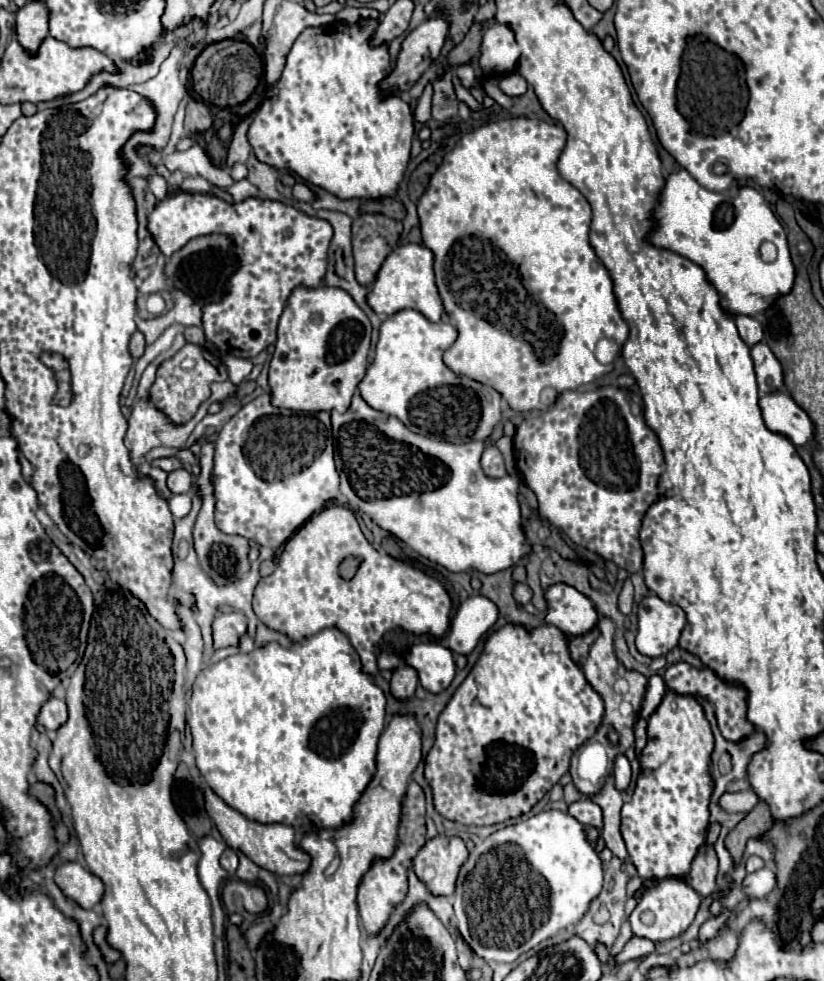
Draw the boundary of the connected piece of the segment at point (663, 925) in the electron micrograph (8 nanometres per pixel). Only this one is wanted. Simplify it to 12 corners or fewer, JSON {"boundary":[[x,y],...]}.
{"boundary":[[659,880],[629,916],[635,936],[679,936],[700,902],[689,884]]}

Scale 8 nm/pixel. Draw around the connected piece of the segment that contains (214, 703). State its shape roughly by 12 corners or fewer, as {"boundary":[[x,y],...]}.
{"boundary":[[343,632],[199,672],[209,788],[261,824],[339,828],[385,696]]}

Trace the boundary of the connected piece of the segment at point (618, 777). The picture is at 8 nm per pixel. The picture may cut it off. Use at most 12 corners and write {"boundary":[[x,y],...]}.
{"boundary":[[619,754],[613,766],[615,788],[625,792],[631,784],[629,760]]}

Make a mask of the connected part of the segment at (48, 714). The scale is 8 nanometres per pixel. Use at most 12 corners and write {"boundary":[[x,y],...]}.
{"boundary":[[51,696],[41,706],[37,722],[57,730],[67,720],[67,704]]}

